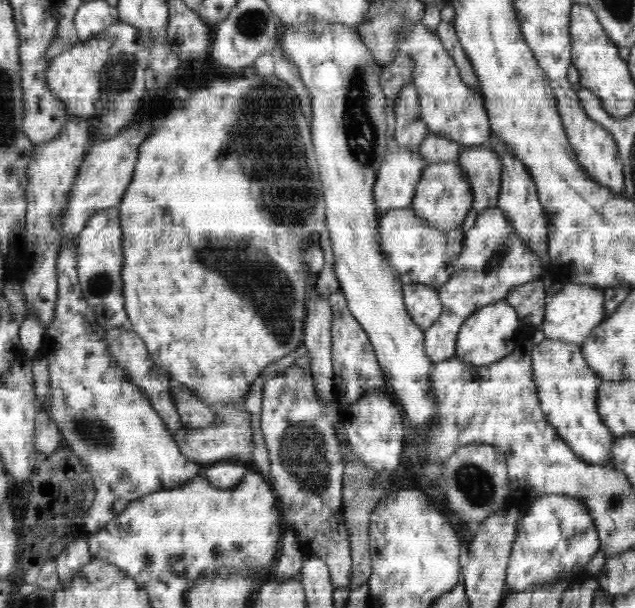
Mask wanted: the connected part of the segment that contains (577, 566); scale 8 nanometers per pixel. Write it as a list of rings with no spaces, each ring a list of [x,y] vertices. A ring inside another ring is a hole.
[[[559,493],[543,495],[531,503],[529,510],[519,522],[506,571],[507,587],[514,589],[515,592],[522,592],[533,586],[550,584],[565,578],[569,580],[569,585],[579,583],[581,579],[591,576],[586,572],[585,565],[591,561],[599,549],[598,531],[585,505],[573,497]]]

